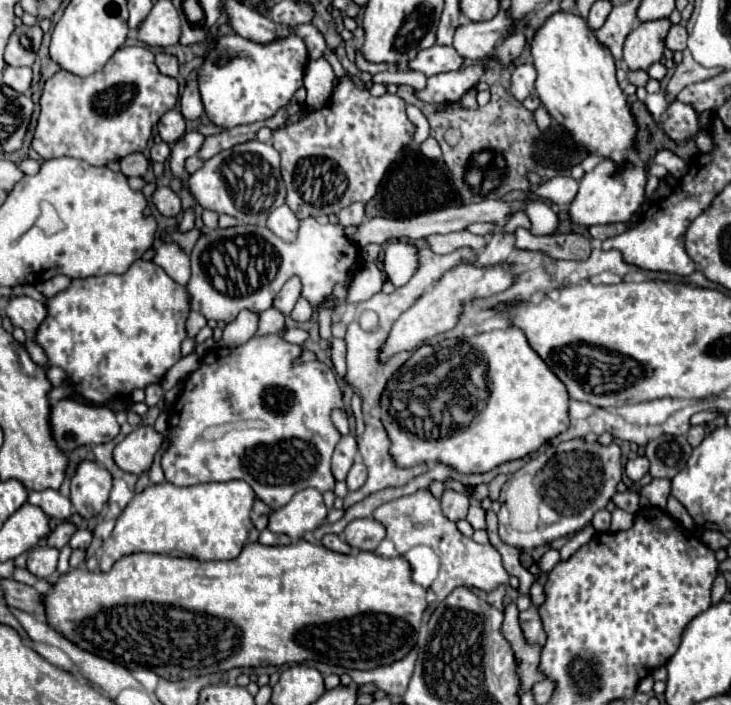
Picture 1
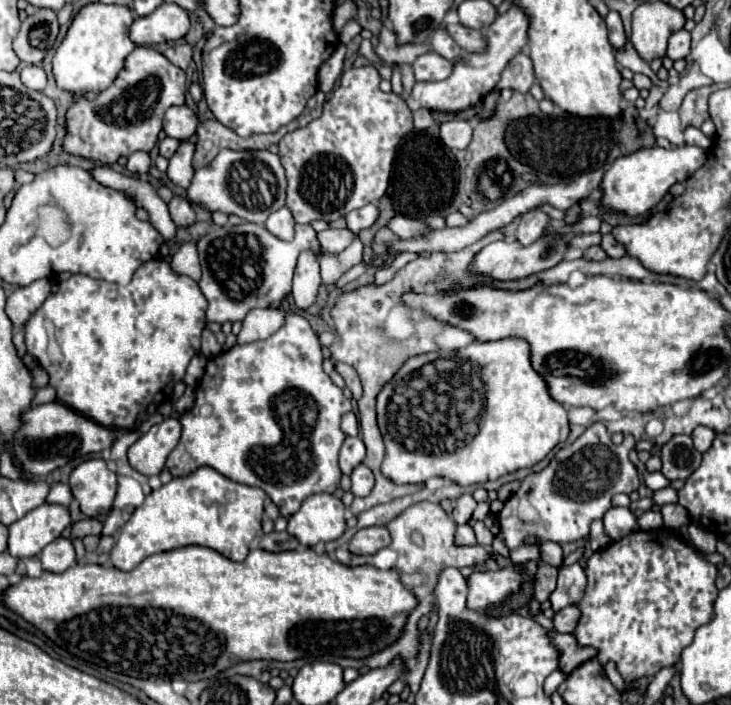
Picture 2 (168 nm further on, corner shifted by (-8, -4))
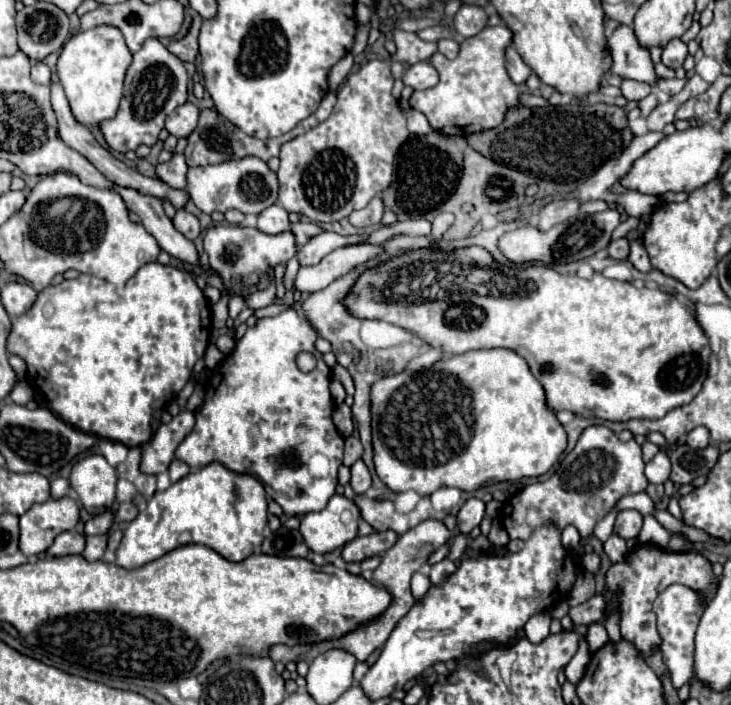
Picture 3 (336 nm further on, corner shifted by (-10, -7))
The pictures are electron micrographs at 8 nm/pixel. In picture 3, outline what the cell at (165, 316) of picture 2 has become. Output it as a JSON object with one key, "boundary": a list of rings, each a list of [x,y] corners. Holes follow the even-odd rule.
{"boundary":[[[150,262],[150,264],[144,264],[130,280],[124,288],[114,288],[110,282],[102,280],[102,278],[96,278],[96,276],[90,276],[90,274],[80,274],[78,278],[74,280],[64,280],[62,284],[58,286],[48,286],[40,292],[38,300],[34,302],[34,306],[30,308],[30,312],[26,312],[24,316],[16,318],[14,324],[12,324],[12,332],[10,332],[10,338],[8,338],[8,352],[12,354],[18,354],[20,358],[26,360],[28,364],[28,382],[32,386],[36,386],[38,390],[44,392],[44,396],[48,398],[52,410],[62,418],[66,420],[70,426],[82,430],[82,432],[90,432],[90,434],[96,434],[100,438],[108,438],[108,440],[118,440],[126,446],[140,446],[144,442],[150,440],[152,436],[152,430],[150,430],[150,420],[152,420],[152,414],[156,408],[172,402],[178,392],[186,386],[188,378],[190,378],[190,372],[194,368],[194,364],[204,356],[206,352],[206,346],[208,346],[208,336],[210,336],[210,304],[206,308],[206,298],[202,294],[202,290],[198,288],[198,284],[194,282],[194,278],[184,272],[184,270],[178,270],[174,266],[164,266],[164,264],[158,264],[158,262]]]}

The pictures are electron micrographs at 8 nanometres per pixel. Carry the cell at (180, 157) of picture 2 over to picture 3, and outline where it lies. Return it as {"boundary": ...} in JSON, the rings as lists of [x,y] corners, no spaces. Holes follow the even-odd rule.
{"boundary":[[[174,154],[170,162],[158,164],[156,166],[156,174],[162,182],[166,182],[168,186],[176,188],[176,190],[184,190],[186,188],[186,172],[188,172],[188,164],[184,154]]]}

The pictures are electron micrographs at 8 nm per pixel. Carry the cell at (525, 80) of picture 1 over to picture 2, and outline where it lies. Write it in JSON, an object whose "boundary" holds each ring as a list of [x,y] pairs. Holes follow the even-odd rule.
{"boundary":[[[518,53],[504,69],[502,79],[498,82],[493,91],[500,92],[504,87],[510,87],[514,91],[526,93],[530,85],[534,83],[534,67],[526,53]]]}

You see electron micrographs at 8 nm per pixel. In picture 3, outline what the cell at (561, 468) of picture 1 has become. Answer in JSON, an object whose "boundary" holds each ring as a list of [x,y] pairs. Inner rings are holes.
{"boundary":[[[596,424],[588,426],[580,434],[574,450],[564,456],[556,472],[546,482],[526,486],[504,502],[500,520],[512,540],[528,540],[542,524],[554,524],[560,530],[572,524],[578,528],[582,538],[588,538],[594,524],[602,520],[622,496],[644,492],[646,486],[648,480],[644,476],[640,444],[636,440],[620,442],[610,428]]]}

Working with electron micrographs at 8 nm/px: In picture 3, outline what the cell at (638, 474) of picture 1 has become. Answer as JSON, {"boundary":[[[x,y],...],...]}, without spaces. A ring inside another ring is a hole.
{"boundary":[[[658,452],[648,464],[646,464],[646,478],[652,484],[664,484],[670,476],[670,460],[666,452]]]}

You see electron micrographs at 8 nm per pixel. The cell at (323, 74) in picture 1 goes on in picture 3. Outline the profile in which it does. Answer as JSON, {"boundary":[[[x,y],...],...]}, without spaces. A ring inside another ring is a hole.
{"boundary":[[[346,54],[338,64],[334,64],[334,68],[328,74],[328,90],[330,92],[336,92],[336,88],[348,76],[348,72],[350,72],[352,66],[354,66],[354,56],[352,54]]]}

